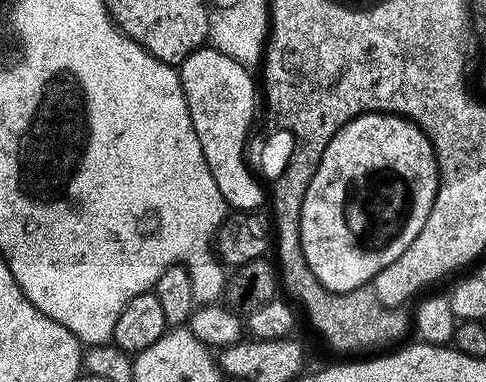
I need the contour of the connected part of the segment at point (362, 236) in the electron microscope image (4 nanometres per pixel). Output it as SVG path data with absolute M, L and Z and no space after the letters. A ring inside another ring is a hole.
M374 113L372 115L360 115L358 119L352 119L351 131L361 137L361 141L343 141L343 133L335 133L331 141L325 147L323 157L315 169L315 177L311 177L311 185L307 185L307 193L303 197L303 209L301 210L301 248L303 257L311 269L311 273L325 286L325 290L332 291L334 295L342 295L348 291L354 291L360 287L372 284L373 279L387 265L394 263L399 257L403 257L405 250L419 237L419 229L423 229L423 221L433 208L435 193L437 192L437 161L433 158L433 146L429 144L429 138L422 131L399 115L386 115Z

